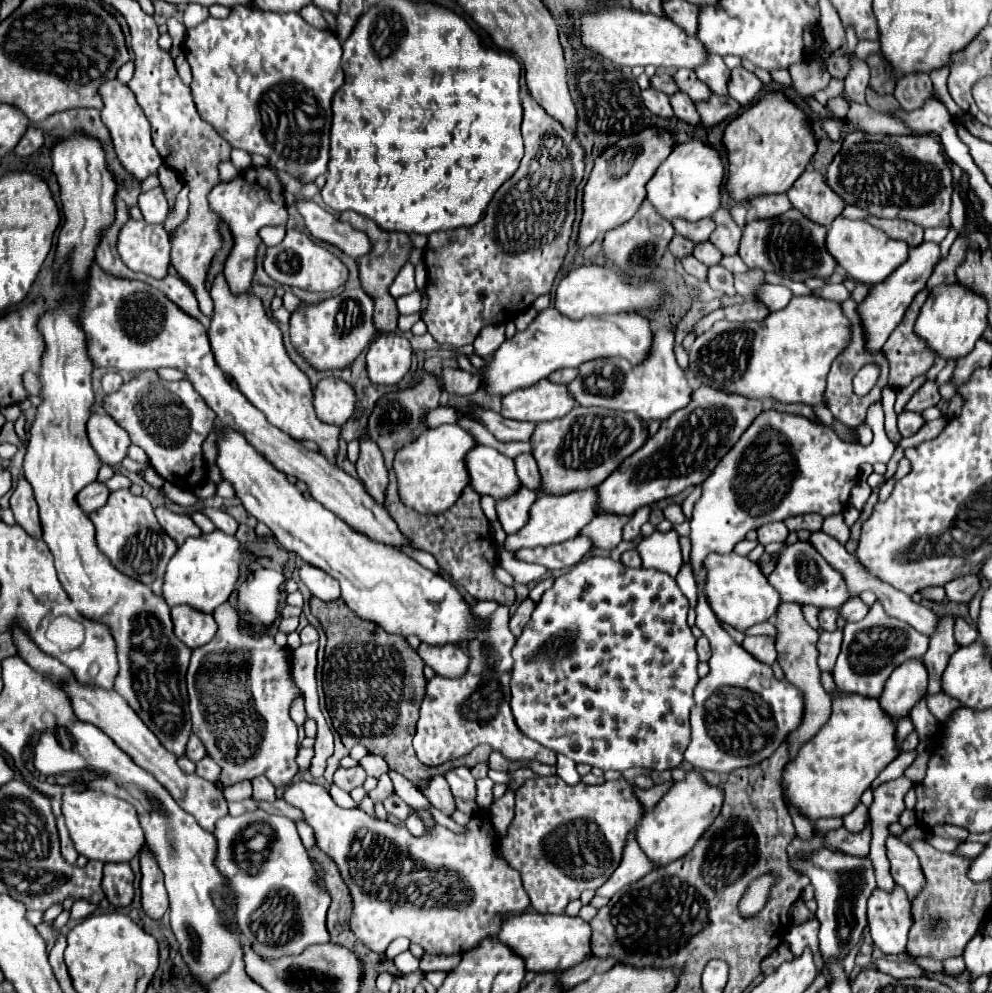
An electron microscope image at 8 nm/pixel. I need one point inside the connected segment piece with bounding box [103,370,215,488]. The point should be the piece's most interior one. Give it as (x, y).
(168, 420)

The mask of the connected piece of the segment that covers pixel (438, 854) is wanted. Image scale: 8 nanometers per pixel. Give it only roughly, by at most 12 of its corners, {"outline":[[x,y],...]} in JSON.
{"outline":[[291,782],[375,952],[463,954],[529,908],[485,814],[407,828]]}

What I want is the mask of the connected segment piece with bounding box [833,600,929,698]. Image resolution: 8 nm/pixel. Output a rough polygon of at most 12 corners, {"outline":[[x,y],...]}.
{"outline":[[881,602],[843,628],[839,690],[879,696],[929,638]]}

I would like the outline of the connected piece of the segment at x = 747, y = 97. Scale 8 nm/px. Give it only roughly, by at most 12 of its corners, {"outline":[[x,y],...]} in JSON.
{"outline":[[745,68],[731,70],[731,98],[749,106],[763,82]]}

